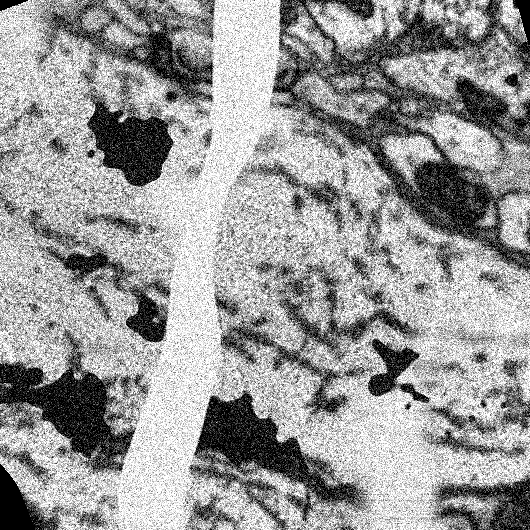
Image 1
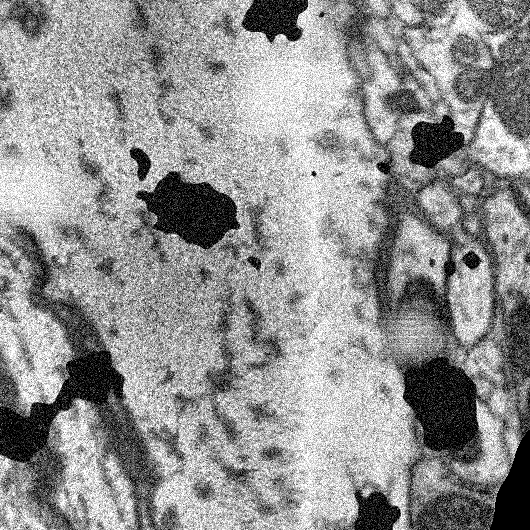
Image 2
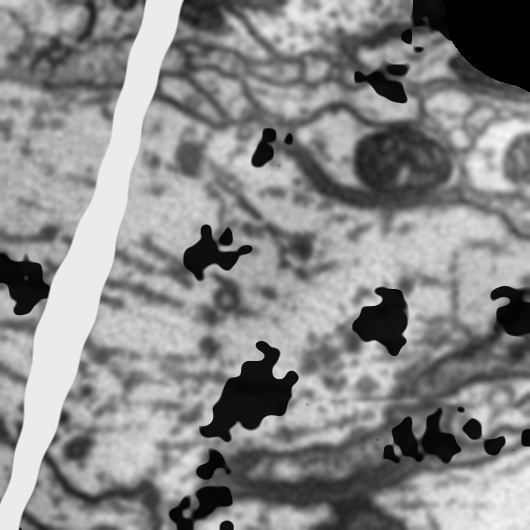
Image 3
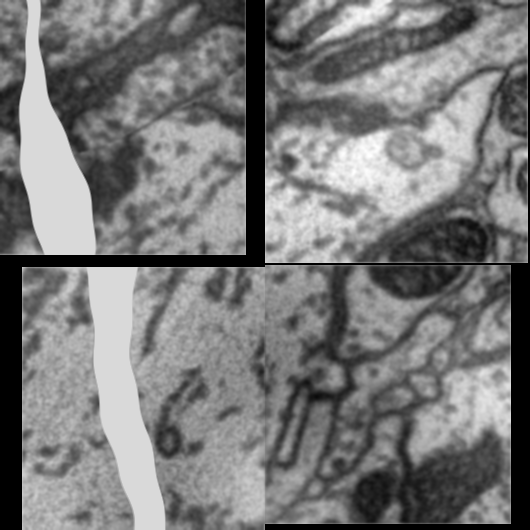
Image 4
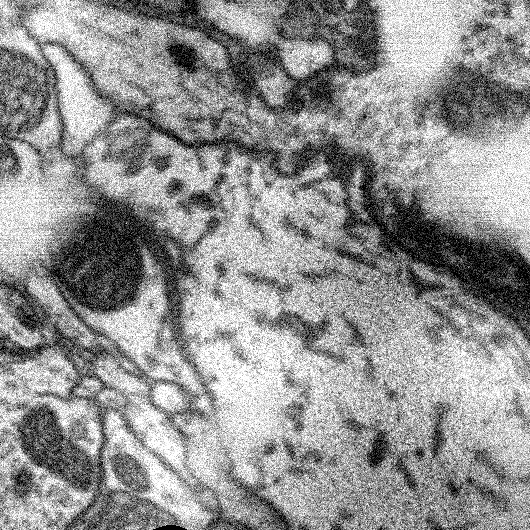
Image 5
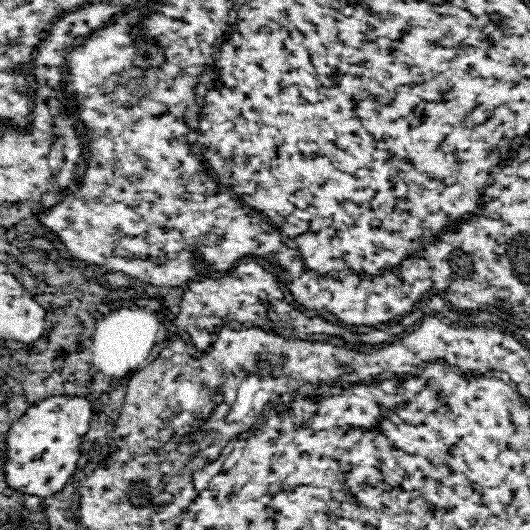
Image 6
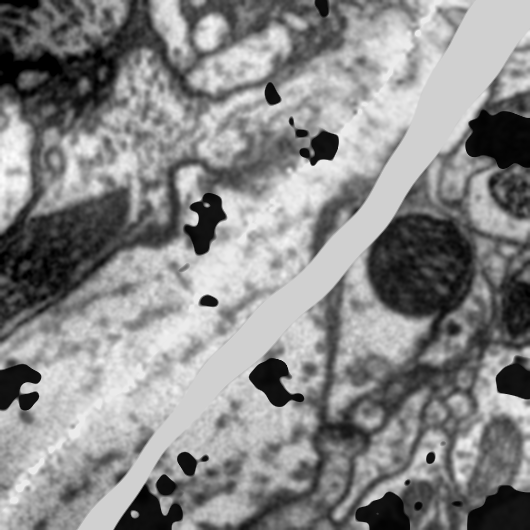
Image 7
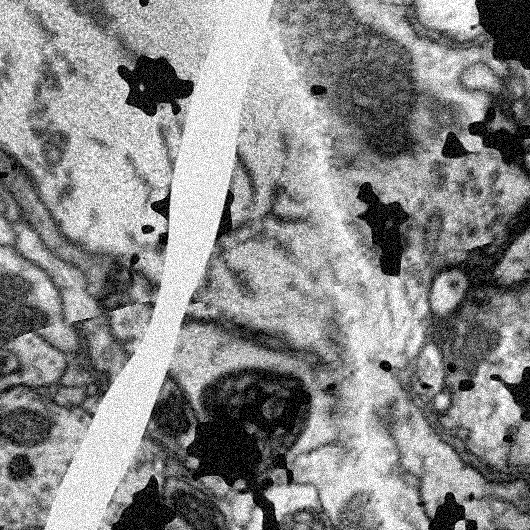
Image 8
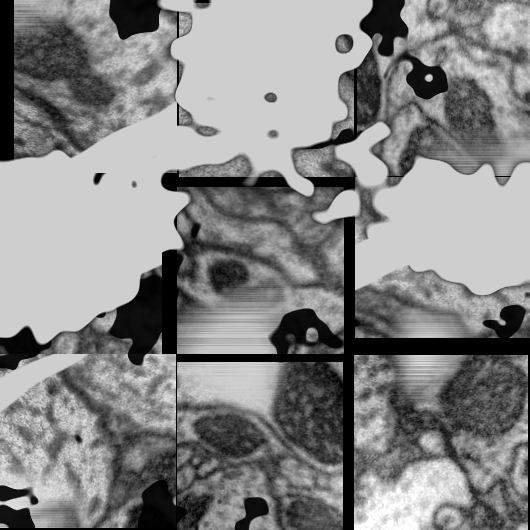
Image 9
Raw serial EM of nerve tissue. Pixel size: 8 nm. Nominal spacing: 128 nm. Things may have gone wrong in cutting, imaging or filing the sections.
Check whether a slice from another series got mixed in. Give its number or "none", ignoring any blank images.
6

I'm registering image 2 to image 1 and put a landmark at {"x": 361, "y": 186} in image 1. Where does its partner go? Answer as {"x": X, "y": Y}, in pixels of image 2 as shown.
{"x": 357, "y": 244}

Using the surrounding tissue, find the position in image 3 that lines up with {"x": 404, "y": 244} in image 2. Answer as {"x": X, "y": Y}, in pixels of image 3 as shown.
{"x": 327, "y": 144}

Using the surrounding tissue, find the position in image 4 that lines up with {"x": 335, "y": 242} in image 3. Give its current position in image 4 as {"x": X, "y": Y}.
{"x": 334, "y": 241}

